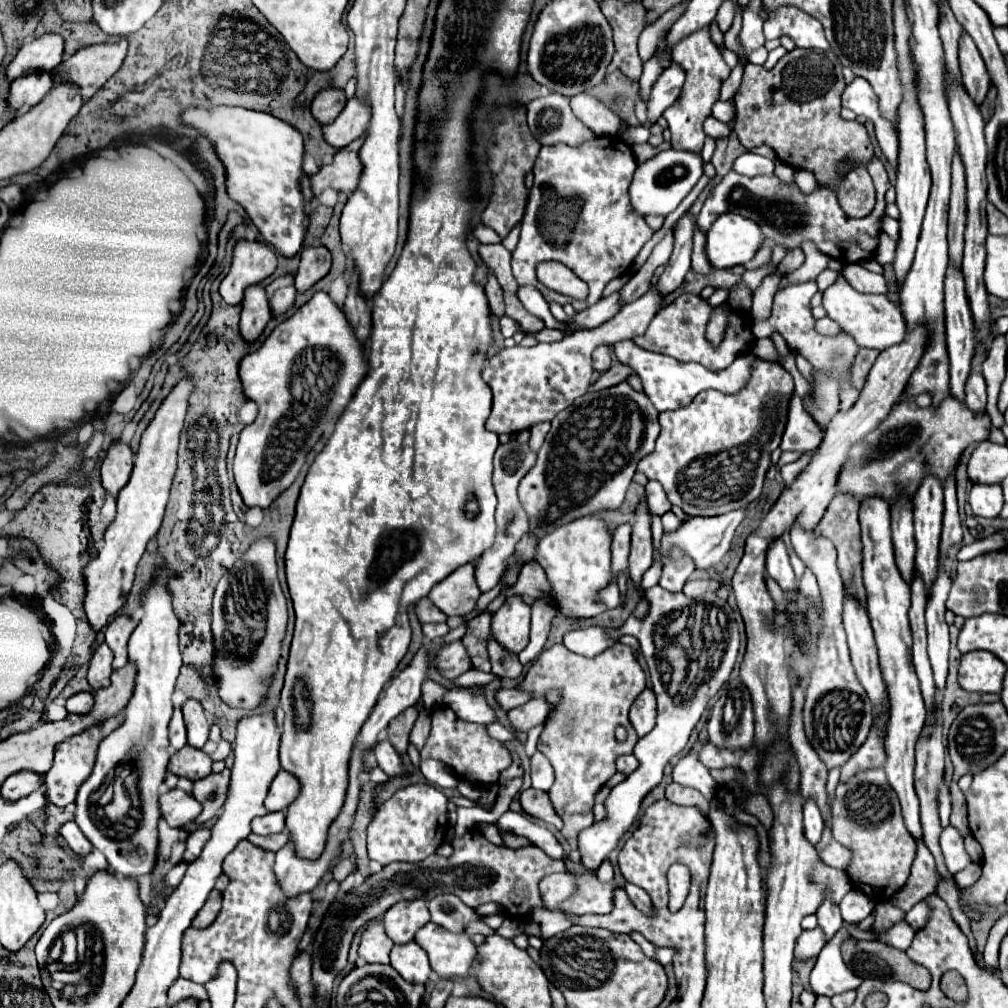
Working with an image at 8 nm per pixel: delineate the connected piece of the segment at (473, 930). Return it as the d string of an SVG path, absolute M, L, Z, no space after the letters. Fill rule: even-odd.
M471 921L465 926L466 933L471 937L475 934L489 936L495 934L494 930L489 928L484 922Z

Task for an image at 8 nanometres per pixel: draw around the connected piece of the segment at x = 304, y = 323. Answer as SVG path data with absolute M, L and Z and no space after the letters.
M316 292L308 304L304 304L300 310L296 310L294 316L274 328L258 352L248 354L240 362L244 394L246 398L254 400L260 410L254 424L240 432L240 442L234 458L236 486L248 508L268 508L274 498L278 498L294 482L306 460L306 454L324 432L322 424L340 414L352 400L354 390L368 372L368 362L360 346L362 344L352 336L352 326L348 324L344 312L330 300L326 292Z

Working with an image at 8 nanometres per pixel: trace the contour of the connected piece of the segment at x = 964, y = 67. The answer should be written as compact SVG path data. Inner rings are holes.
M968 34L962 36L960 40L960 70L962 70L962 80L964 88L970 94L970 98L976 102L976 106L982 106L988 88L990 88L990 76L986 72L984 60L972 42Z

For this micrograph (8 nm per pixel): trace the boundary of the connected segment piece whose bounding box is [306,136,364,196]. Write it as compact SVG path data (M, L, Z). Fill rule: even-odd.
M364 136L350 142L346 148L340 148L334 154L334 162L328 166L322 166L316 176L310 176L306 180L310 192L314 196L322 194L326 188L342 190L342 192L354 192L360 178L360 158L358 150L364 142Z

